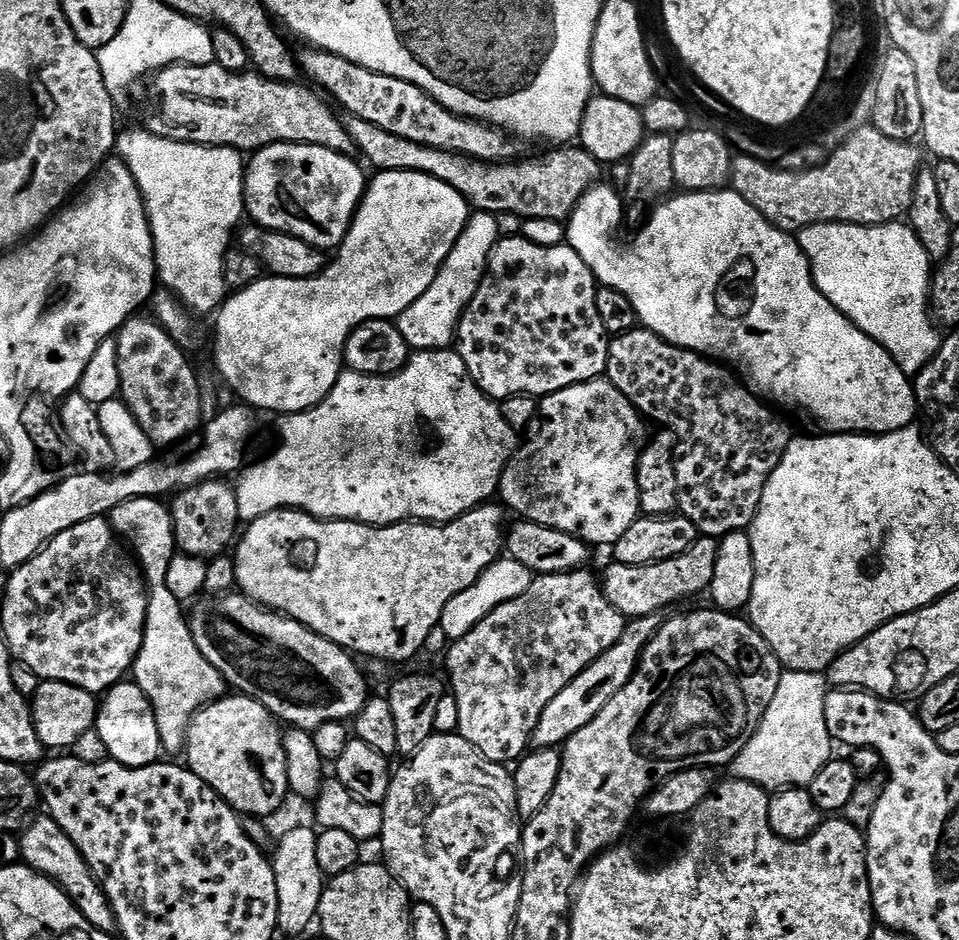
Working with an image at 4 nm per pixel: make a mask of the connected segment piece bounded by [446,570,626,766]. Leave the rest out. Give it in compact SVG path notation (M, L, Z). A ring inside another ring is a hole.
M588 570L536 576L533 579L530 590L526 590L526 594L521 594L518 598L514 598L510 602L498 606L498 610L494 610L489 616L482 618L482 622L478 622L478 626L474 626L474 630L470 630L470 634L466 634L460 640L451 641L450 647L447 649L448 672L452 675L450 693L457 700L458 704L458 734L460 737L466 742L470 742L470 746L477 748L486 759L492 760L496 764L508 766L513 762L519 761L520 757L529 751L532 732L538 726L538 718L542 709L563 688L570 686L570 682L574 682L574 678L578 678L578 674L582 674L582 670L586 670L586 666L593 664L599 656L606 654L606 650L614 647L618 642L618 638L622 638L622 630L624 629L625 623L626 618L624 615L618 610L614 610L614 606L610 606L610 602L606 598L603 587L598 583L597 577L595 580L588 573Z

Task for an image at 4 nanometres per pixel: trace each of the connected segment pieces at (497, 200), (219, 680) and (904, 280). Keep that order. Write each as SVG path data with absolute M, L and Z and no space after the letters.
M348 116L343 121L344 129L348 131L355 151L361 152L370 163L373 169L381 172L421 172L427 176L438 178L446 182L446 186L454 186L458 194L468 199L469 205L476 208L480 214L499 214L509 212L518 214L525 221L528 220L560 220L567 221L572 211L578 206L578 202L587 194L589 188L595 188L601 183L602 165L595 160L584 148L579 146L560 146L549 156L540 156L537 160L517 159L515 162L502 164L490 164L486 160L475 160L469 156L459 156L457 152L446 150L434 150L430 146L422 146L418 142L410 142L410 138L398 138L390 134L390 130L382 130L382 126L374 126L374 122L366 122L357 116Z
M151 496L134 498L130 502L122 502L111 512L110 523L125 541L128 539L132 543L131 551L142 569L148 594L144 641L136 655L131 675L154 710L163 751L180 754L184 751L184 740L188 737L192 717L204 705L212 704L226 694L224 676L218 674L218 670L206 662L202 650L198 650L188 625L185 605L170 594L167 586L167 571L178 552L169 505L163 499Z
M893 222L890 224L815 224L806 226L798 234L800 249L806 254L808 265L812 268L812 277L818 286L818 290L828 299L837 310L845 316L858 330L862 330L878 346L882 346L898 362L898 366L910 378L915 378L927 364L936 357L936 352L940 348L942 332L934 323L934 317L930 311L930 293L932 291L932 278L934 275L934 261L926 254L926 246L918 242L918 234L914 234L912 225L907 222Z

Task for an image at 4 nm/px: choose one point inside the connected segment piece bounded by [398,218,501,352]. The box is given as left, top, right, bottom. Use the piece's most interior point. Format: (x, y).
(430, 324)

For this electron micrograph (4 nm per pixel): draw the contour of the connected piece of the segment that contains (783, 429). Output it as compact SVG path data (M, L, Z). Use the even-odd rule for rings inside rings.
M643 326L632 328L621 336L611 337L608 346L608 370L606 379L636 407L636 411L640 413L641 417L647 418L649 421L651 421L650 419L657 420L658 423L665 424L668 428L676 428L677 434L680 435L680 440L684 443L685 452L684 457L679 457L676 460L679 515L685 516L690 522L694 522L694 526L700 531L701 536L719 538L731 532L743 532L751 529L756 512L762 502L762 494L764 493L766 482L770 478L770 474L774 474L778 462L782 462L782 454L787 450L790 439L787 426L771 412L773 409L765 401L761 400L760 397L755 396L748 388L744 387L743 383L727 367L721 366L715 359L709 358L707 355L699 352L691 352L685 348L674 346L670 342L666 342L658 334L648 331Z

